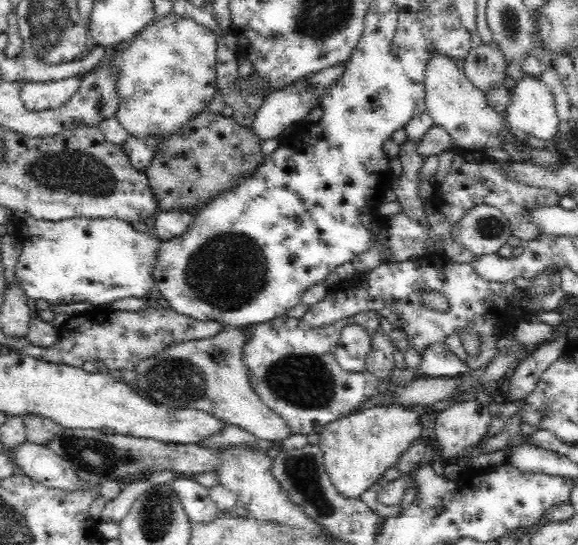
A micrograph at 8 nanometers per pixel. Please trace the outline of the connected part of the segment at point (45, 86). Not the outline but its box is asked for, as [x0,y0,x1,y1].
[20,77,80,111]

